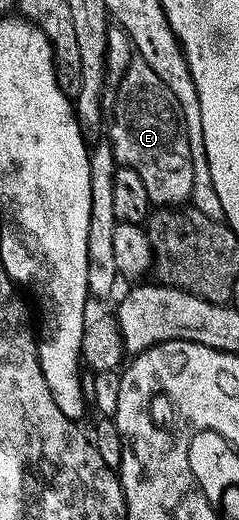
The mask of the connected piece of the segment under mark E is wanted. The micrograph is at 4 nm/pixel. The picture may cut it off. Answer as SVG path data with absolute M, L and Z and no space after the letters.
M119 29L108 32L106 86L102 98L105 102L102 127L108 130L106 142L112 147L119 166L132 167L142 177L149 204L157 208L187 204L192 198L194 167L180 106L158 73L126 45L126 36Z

